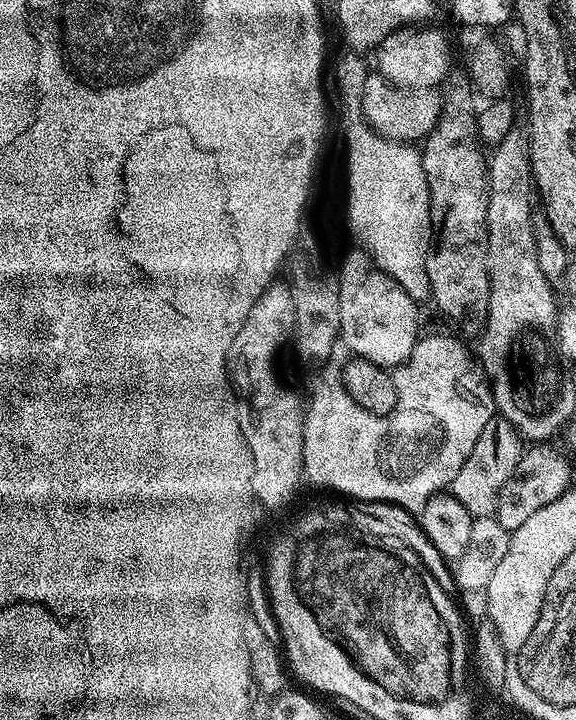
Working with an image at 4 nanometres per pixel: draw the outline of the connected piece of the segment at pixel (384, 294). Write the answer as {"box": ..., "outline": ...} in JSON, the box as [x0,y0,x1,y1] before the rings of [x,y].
{"box":[339,262,420,370],"outline":[[[348,262],[339,269],[339,339],[347,346],[349,353],[357,359],[372,362],[380,368],[394,370],[398,365],[408,360],[416,344],[420,330],[418,330],[417,301],[409,298],[405,291],[396,285],[392,279],[379,271],[372,273],[358,262]]]}

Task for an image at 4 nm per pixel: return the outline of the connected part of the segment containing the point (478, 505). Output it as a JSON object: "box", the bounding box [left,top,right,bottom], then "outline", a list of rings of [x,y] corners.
{"box":[450,418,521,518],"outline":[[[494,418],[486,422],[486,430],[482,430],[474,450],[470,450],[470,458],[466,458],[466,462],[462,462],[462,470],[454,474],[450,485],[451,495],[473,518],[491,517],[496,510],[498,494],[502,486],[506,486],[506,478],[510,478],[510,474],[514,474],[514,466],[518,466],[521,451],[521,437],[505,420]]]}

